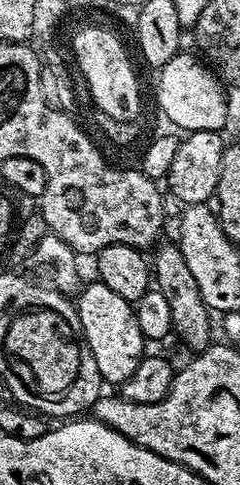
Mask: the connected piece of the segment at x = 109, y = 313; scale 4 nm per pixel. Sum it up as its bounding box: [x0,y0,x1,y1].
[75,280,147,383]

